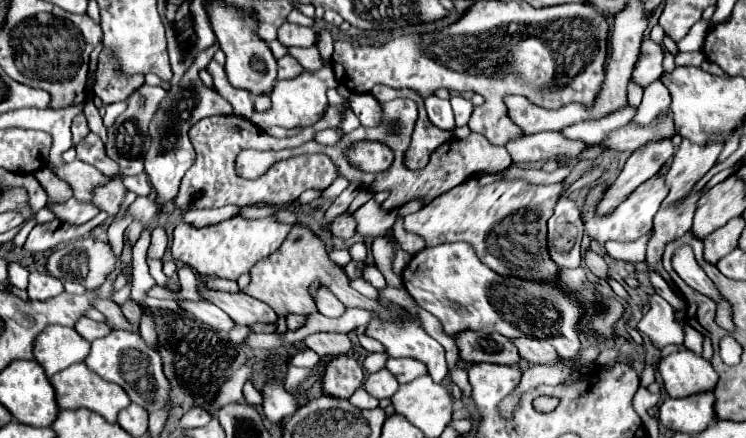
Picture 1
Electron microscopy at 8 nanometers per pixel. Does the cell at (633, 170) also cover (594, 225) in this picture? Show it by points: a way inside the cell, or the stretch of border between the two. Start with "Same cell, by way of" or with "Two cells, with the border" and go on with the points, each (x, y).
Two cells, with the border (609, 188), (603, 194), (600, 201), (598, 207), (600, 215), (613, 211), (614, 207), (619, 205), (637, 186), (640, 186), (652, 176)

